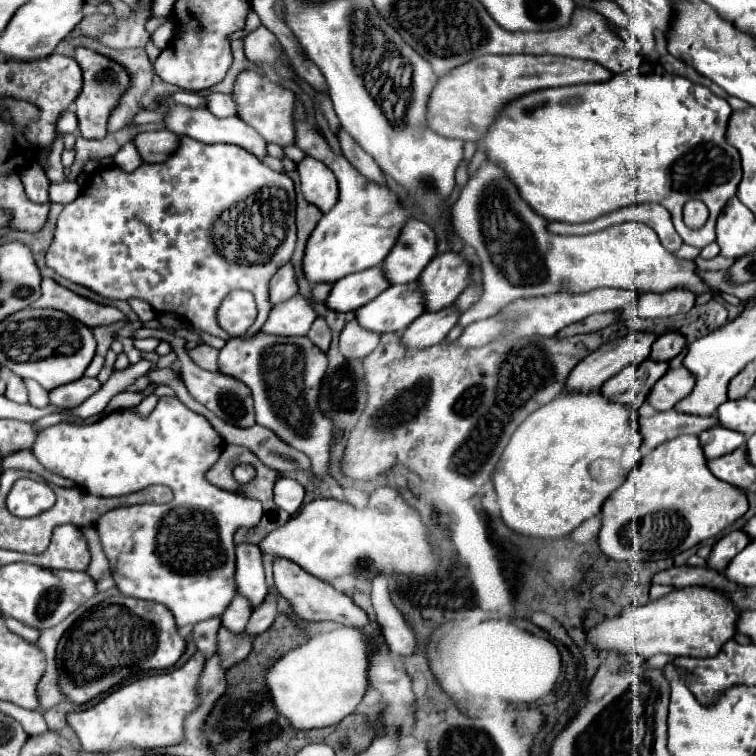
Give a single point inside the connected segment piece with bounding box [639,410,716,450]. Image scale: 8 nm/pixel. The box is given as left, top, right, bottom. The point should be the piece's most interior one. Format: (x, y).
(663, 426)

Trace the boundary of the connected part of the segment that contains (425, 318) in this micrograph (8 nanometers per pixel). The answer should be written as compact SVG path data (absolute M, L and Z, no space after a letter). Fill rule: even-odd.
M452 306L440 312L424 312L420 314L400 336L402 346L410 350L420 350L434 346L446 338L446 334L456 326L460 312Z

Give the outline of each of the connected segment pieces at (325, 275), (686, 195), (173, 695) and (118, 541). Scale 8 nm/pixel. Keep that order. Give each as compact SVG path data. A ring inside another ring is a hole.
M300 100L296 104L296 146L302 148L308 156L324 162L336 174L340 186L338 204L320 218L318 226L306 242L302 258L302 270L306 280L310 284L332 284L348 274L380 266L382 260L388 256L390 248L394 246L410 212L398 202L392 190L364 180L364 176L360 176L344 156L336 156L330 150L326 138L314 132L308 124L306 110Z
M650 64L650 66L640 66L636 70L628 70L624 74L614 74L608 82L600 82L600 84L578 84L578 86L560 86L560 88L544 88L544 90L536 90L536 92L528 92L520 98L514 98L512 102L508 102L498 114L496 114L496 120L494 124L490 124L488 132L478 140L478 146L484 150L486 154L486 160L494 162L496 166L500 166L506 176L516 184L520 196L528 202L528 206L544 216L546 220L556 220L556 222L590 222L598 216L604 216L608 212L614 212L618 208L624 208L624 206L630 206L630 204L638 204L638 202L656 202L656 204L662 204L664 208L670 210L672 214L672 220L674 220L674 226L676 226L676 232L682 236L682 240L690 246L696 246L696 248L704 248L708 246L710 242L714 242L714 224L716 224L716 218L720 214L720 210L726 206L726 202L736 196L736 188L740 184L740 178L742 178L742 166L740 166L740 154L736 148L732 148L728 142L726 142L726 124L728 124L728 118L730 118L732 110L728 106L728 102L724 98L718 98L714 96L708 88L704 86L698 86L690 80L676 76L676 74L668 74L666 70L660 68L660 64ZM688 200L702 200L708 210L710 210L710 216L708 216L708 222L698 228L698 230L692 230L684 224L682 220L682 206L688 202Z
M194 654L184 666L160 674L160 676L148 676L144 680L138 680L112 696L104 698L96 706L82 710L82 712L72 712L68 714L68 724L70 728L78 734L82 748L90 752L112 752L118 748L124 748L128 744L140 742L140 746L172 746L182 740L182 722L184 716L196 708L196 680L204 668L204 656ZM158 702L158 710L162 716L150 714Z
M164 396L148 416L134 412L132 408L116 410L94 424L72 426L56 424L44 428L32 448L38 462L52 474L74 480L82 490L99 497L116 497L152 484L164 484L172 488L172 502L166 506L124 506L100 516L96 530L102 550L110 562L110 572L116 590L124 596L154 600L164 604L176 620L176 626L196 624L214 616L222 616L230 600L236 596L234 584L234 532L238 528L252 528L262 518L262 504L256 498L244 496L244 492L228 492L210 484L204 476L224 450L222 436L202 416L186 408L178 398Z

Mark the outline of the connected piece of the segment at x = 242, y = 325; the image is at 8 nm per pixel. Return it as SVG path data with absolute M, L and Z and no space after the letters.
M230 292L220 306L220 326L228 334L244 334L254 320L254 298L250 292Z

